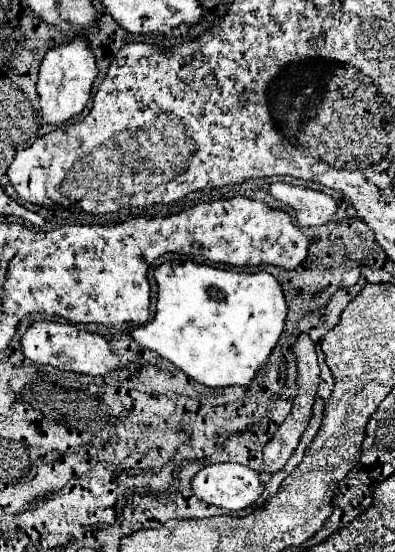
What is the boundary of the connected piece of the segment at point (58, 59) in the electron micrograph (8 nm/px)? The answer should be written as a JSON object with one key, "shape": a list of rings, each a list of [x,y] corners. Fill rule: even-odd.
{"shape":[[[74,37],[70,43],[50,49],[40,65],[38,83],[36,83],[42,119],[48,121],[50,125],[60,125],[76,117],[90,99],[90,91],[96,75],[98,75],[98,69],[96,69],[94,55],[82,37]]]}

